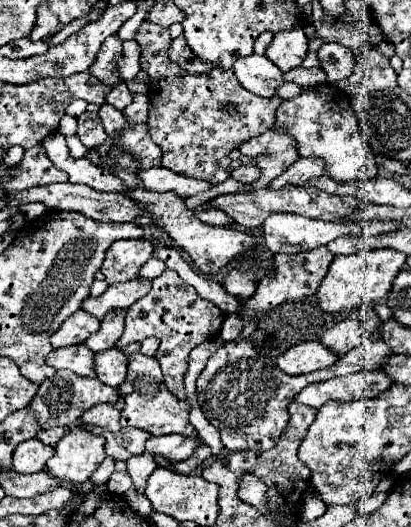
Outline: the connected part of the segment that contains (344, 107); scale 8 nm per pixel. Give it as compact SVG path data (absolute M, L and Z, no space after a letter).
M330 83L304 89L302 95L282 101L276 113L276 125L286 127L294 135L300 157L322 159L326 175L338 183L374 179L378 175L374 153L360 133L350 97Z

